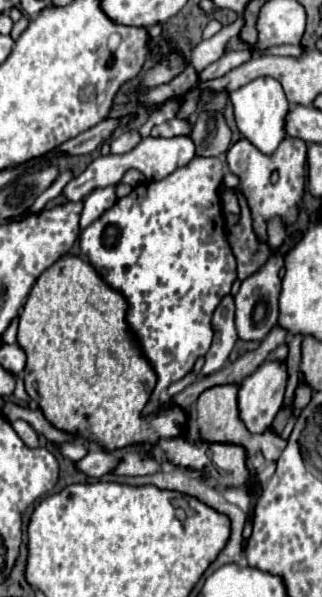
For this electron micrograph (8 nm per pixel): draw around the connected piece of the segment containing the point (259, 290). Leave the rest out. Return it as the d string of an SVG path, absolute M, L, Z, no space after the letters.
M273 253L257 273L253 273L251 277L247 277L241 283L241 287L239 287L237 295L235 295L235 305L237 305L235 325L237 325L237 333L239 333L241 339L245 339L245 341L261 341L275 327L277 317L279 317L277 299L279 299L279 293L281 293L279 271L281 271L283 265L285 265L283 253Z

